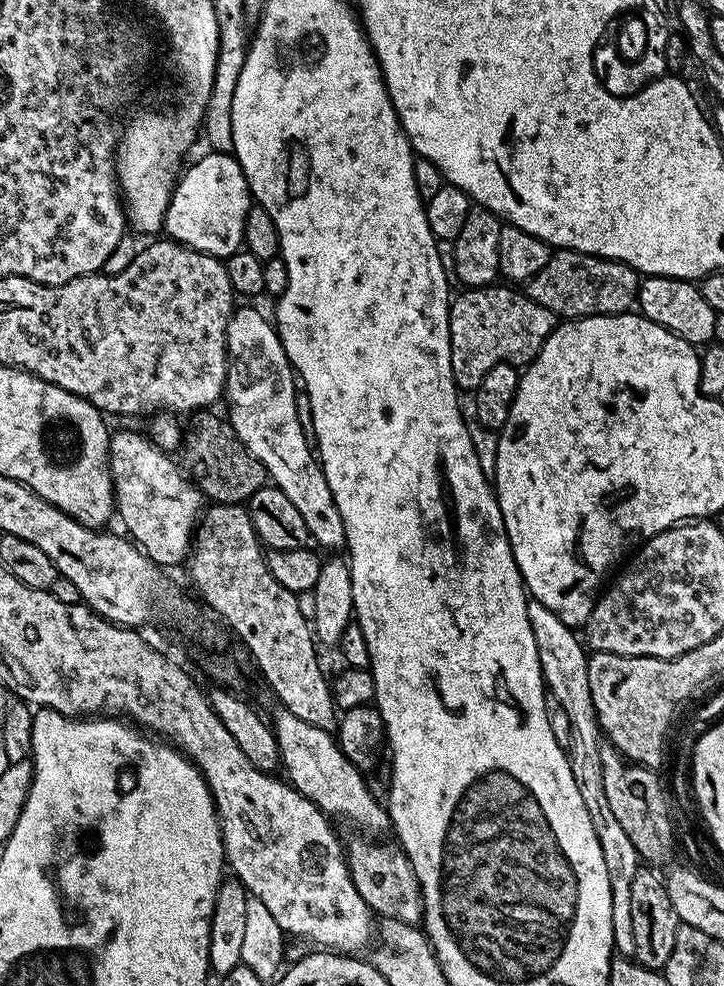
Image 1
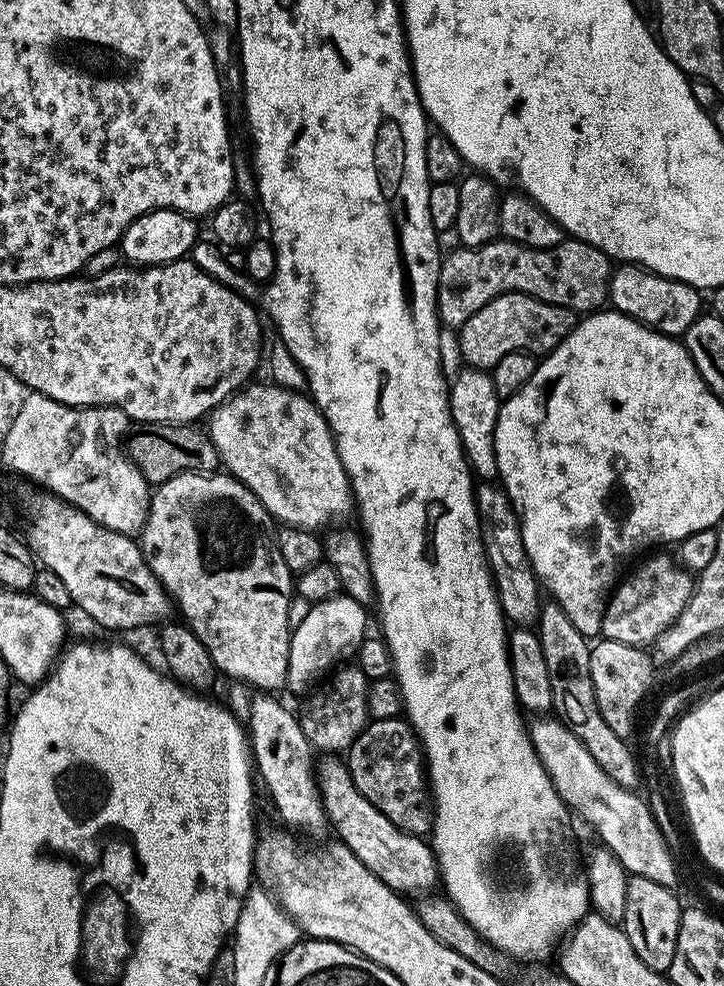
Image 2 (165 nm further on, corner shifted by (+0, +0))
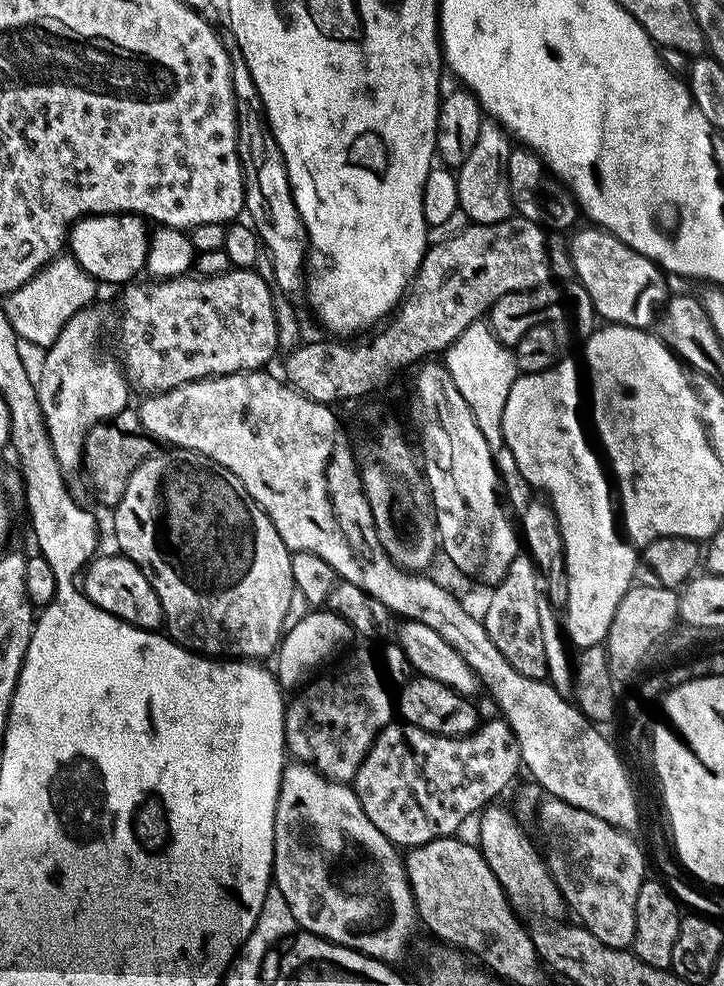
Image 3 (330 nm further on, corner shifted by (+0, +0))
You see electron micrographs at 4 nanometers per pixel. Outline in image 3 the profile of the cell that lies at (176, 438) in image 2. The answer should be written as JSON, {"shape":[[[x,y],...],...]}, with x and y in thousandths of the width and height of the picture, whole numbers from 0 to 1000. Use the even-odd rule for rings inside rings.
{"shape":[[[181,413],[170,414],[160,422],[133,430],[116,445],[116,469],[113,479],[122,482],[133,503],[148,513],[159,513],[169,505],[185,477],[213,461],[213,444],[199,437],[189,419]]]}

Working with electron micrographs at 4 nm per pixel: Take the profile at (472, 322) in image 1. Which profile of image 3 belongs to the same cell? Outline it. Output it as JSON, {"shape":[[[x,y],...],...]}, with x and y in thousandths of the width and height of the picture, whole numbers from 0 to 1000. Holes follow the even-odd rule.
{"shape":[[[764,286],[725,296],[693,298],[693,302],[684,304],[674,313],[671,328],[695,349],[710,351],[727,335],[744,329],[756,329],[765,334],[775,347],[814,345],[826,332],[826,322],[823,311],[815,306],[815,298],[809,298],[800,286]]]}

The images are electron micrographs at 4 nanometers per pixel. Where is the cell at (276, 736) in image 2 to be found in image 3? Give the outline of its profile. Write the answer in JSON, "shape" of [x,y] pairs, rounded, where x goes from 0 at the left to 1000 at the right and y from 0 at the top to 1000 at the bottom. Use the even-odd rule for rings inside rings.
{"shape":[[[425,775],[392,776],[381,814],[376,886],[380,901],[390,903],[395,919],[401,919],[410,938],[421,946],[446,949],[460,957],[474,957],[517,974],[555,973],[577,942],[575,912],[558,880],[558,868],[548,857],[540,856],[533,846],[506,830],[506,822],[500,822],[500,813],[494,813],[485,797],[453,791]]]}

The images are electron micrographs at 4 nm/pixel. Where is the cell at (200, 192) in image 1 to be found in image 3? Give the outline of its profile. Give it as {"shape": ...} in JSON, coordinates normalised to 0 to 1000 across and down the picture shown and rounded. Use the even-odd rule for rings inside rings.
{"shape":[[[186,217],[117,219],[97,232],[97,258],[134,286],[171,290],[200,275],[206,242],[206,228]]]}

